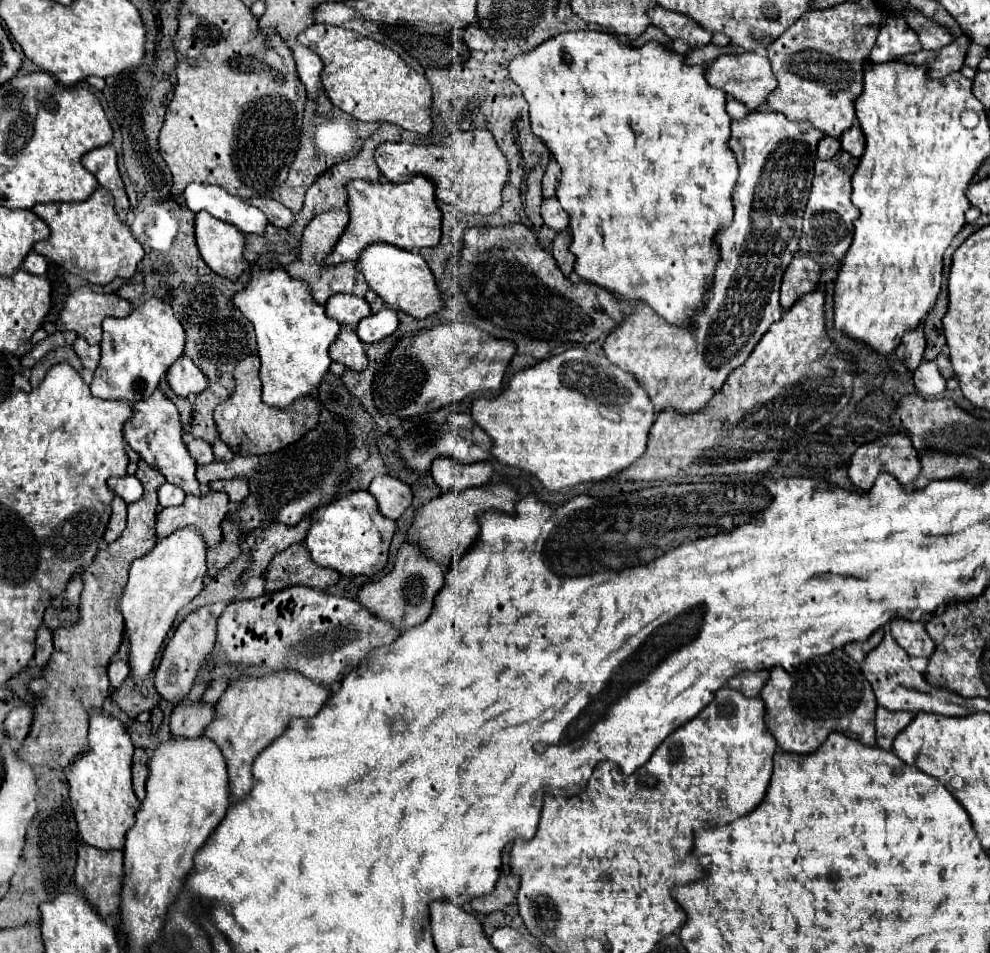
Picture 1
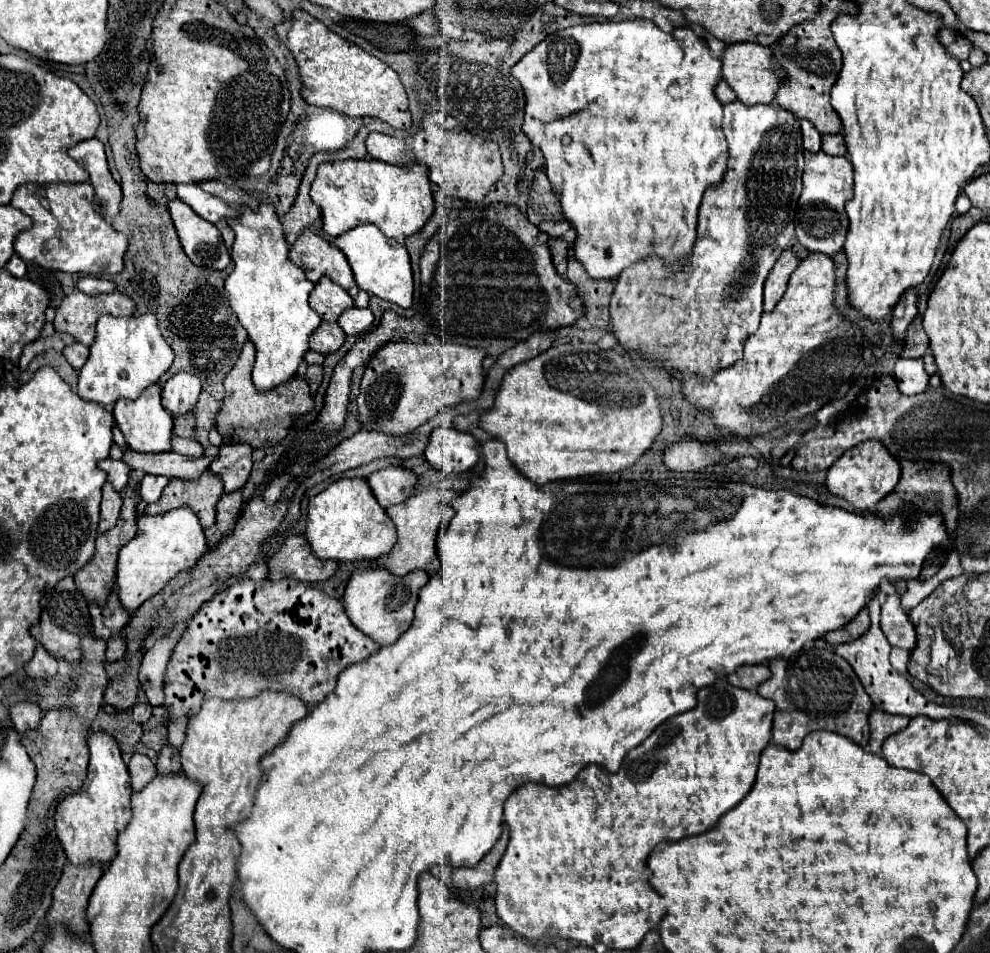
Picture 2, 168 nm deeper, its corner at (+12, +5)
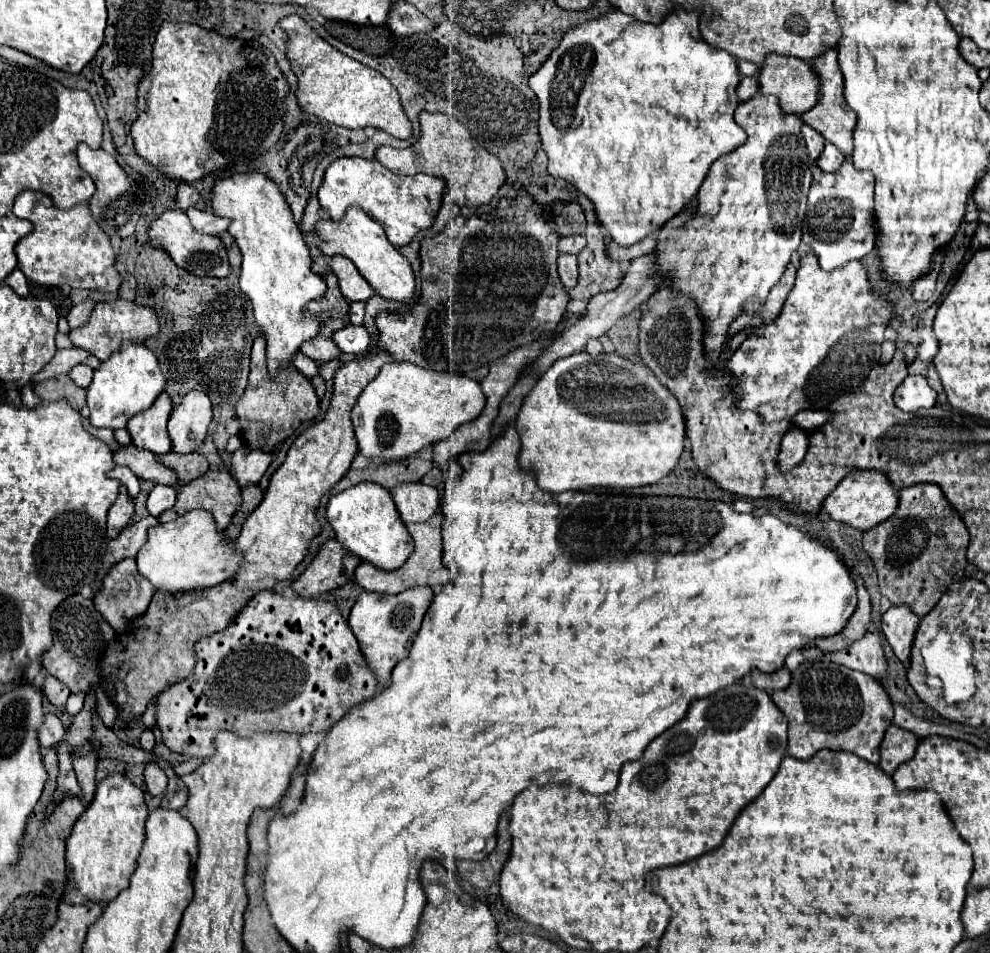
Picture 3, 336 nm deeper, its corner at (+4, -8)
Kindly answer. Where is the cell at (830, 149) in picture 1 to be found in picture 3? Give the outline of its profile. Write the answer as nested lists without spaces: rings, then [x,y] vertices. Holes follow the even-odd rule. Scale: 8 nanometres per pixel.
[[[806,124],[802,126],[802,136],[804,136],[804,140],[806,140],[806,146],[808,146],[808,154],[810,154],[810,160],[814,162],[818,156],[820,156],[820,152],[824,150],[824,144],[826,144],[826,140],[814,130],[814,128],[808,128]]]

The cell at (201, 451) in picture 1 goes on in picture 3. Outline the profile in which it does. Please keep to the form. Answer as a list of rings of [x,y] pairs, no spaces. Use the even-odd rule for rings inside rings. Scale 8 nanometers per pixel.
[[[168,452],[166,456],[160,456],[160,460],[164,460],[164,464],[168,468],[176,470],[180,482],[184,482],[184,484],[188,484],[194,478],[200,478],[202,474],[208,472],[208,460],[198,452],[190,452],[190,454]]]

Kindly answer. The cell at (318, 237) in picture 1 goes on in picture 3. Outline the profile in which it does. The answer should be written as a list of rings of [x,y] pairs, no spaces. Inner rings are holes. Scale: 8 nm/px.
[[[320,256],[312,262],[312,272],[316,272],[318,276],[326,276],[328,272],[334,272],[338,276],[342,296],[348,302],[354,302],[354,300],[366,302],[374,294],[374,290],[360,276],[356,266],[344,256]]]

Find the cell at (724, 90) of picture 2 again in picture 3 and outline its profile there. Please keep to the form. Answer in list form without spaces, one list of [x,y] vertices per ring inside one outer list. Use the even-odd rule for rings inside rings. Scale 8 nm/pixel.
[[[742,78],[738,84],[738,100],[746,102],[758,94],[756,90],[756,80],[754,78]]]

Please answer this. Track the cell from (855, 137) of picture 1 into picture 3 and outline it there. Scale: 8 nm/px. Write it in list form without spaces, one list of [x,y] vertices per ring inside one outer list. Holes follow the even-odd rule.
[[[828,142],[824,152],[820,154],[820,160],[816,160],[816,166],[820,166],[824,172],[834,172],[840,168],[842,162],[844,162],[844,154],[834,144]]]

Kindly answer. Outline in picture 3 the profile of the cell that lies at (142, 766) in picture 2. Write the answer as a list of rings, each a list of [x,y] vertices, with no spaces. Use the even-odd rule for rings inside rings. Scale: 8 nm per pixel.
[[[154,762],[148,764],[146,770],[144,770],[144,784],[146,784],[146,790],[148,790],[152,796],[164,794],[164,792],[166,792],[166,784],[168,784],[164,770],[160,770]]]

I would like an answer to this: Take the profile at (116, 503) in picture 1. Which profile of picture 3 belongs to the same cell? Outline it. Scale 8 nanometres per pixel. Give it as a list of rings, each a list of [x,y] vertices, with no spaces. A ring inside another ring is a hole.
[[[120,486],[116,502],[108,510],[108,536],[116,538],[120,530],[124,530],[130,524],[132,514],[134,514],[134,500],[128,498],[128,492],[124,490],[124,486]]]

